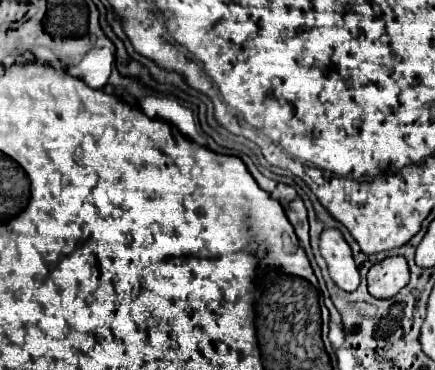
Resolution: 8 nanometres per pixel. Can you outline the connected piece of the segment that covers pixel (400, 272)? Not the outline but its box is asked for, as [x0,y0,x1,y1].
[368,255,410,299]

